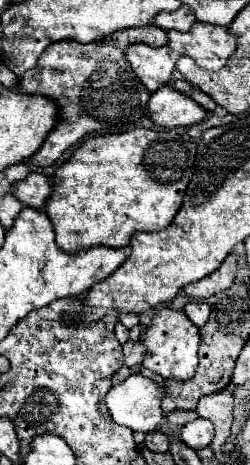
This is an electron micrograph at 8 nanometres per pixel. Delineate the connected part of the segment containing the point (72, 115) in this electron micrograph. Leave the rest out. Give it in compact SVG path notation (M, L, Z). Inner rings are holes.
M145 25L115 31L113 35L89 45L65 39L61 43L53 43L53 47L47 47L41 53L31 77L19 77L19 91L49 97L59 109L55 127L45 137L39 151L29 157L29 165L49 167L65 153L65 149L79 143L85 135L91 135L103 127L105 131L115 131L121 127L125 129L147 115L147 101L151 93L145 89L145 85L141 85L139 77L125 61L125 47L131 43L163 47L167 43L167 33L155 25Z

